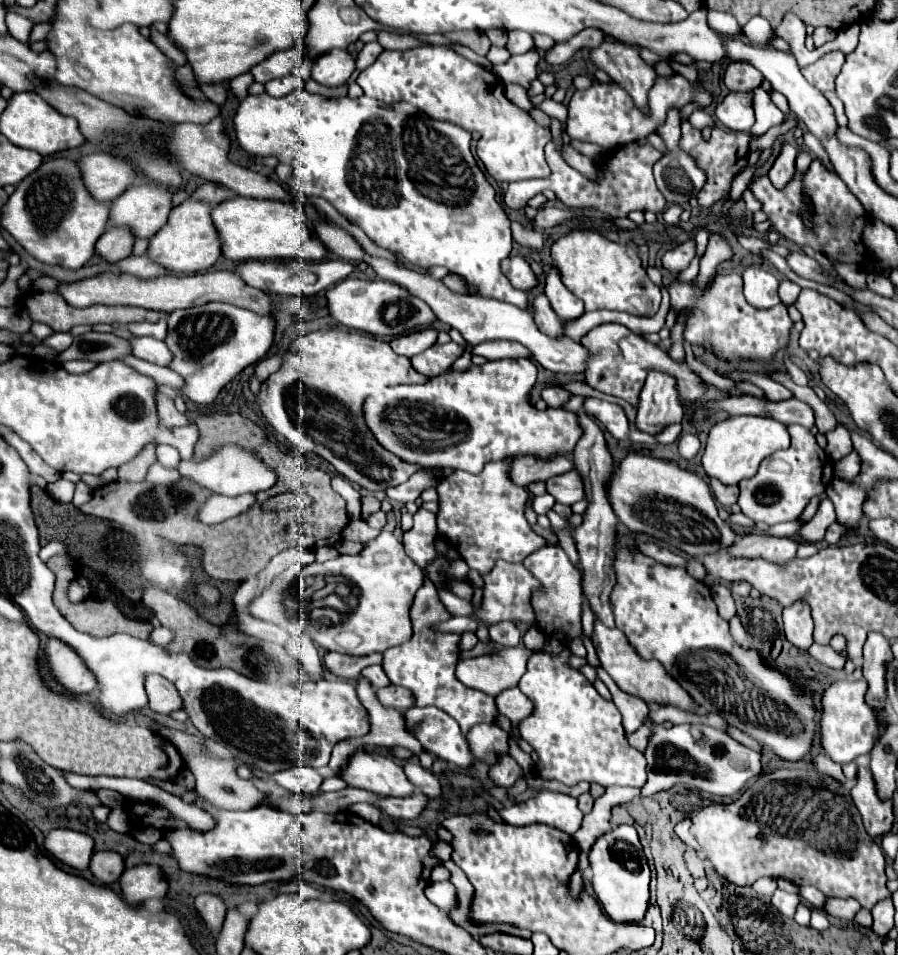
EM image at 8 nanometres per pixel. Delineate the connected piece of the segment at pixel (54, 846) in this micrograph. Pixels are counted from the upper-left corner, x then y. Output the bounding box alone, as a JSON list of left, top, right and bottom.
[44,829,94,871]

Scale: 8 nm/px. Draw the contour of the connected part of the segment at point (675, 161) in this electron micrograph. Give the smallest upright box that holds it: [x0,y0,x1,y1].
[654,109,708,207]

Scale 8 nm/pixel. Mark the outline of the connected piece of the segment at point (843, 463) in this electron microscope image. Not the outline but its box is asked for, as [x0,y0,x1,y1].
[833,449,861,479]

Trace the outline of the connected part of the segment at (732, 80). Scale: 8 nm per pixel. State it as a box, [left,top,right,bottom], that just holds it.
[724,63,762,91]

